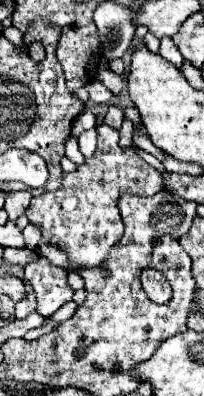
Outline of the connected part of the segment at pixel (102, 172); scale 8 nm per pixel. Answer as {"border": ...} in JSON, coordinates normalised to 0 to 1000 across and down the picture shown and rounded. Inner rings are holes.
{"border":[[[495,313],[475,333],[485,333],[485,359],[475,359],[466,389],[436,404],[417,404],[417,414],[387,419],[377,429],[319,439],[309,470],[279,485],[221,485],[221,490],[162,500],[123,530],[123,545],[142,551],[142,561],[201,581],[211,606],[240,606],[240,616],[260,616],[270,626],[299,626],[299,636],[328,641],[348,677],[368,677],[368,682],[466,677],[475,667],[515,662],[534,652],[534,636],[574,621],[574,606],[593,606],[603,566],[593,566],[593,540],[574,525],[574,505],[593,500],[593,490],[750,495],[799,475],[789,439],[750,419],[701,409],[662,389],[662,374],[613,374],[613,379],[583,374],[574,328]]]}

